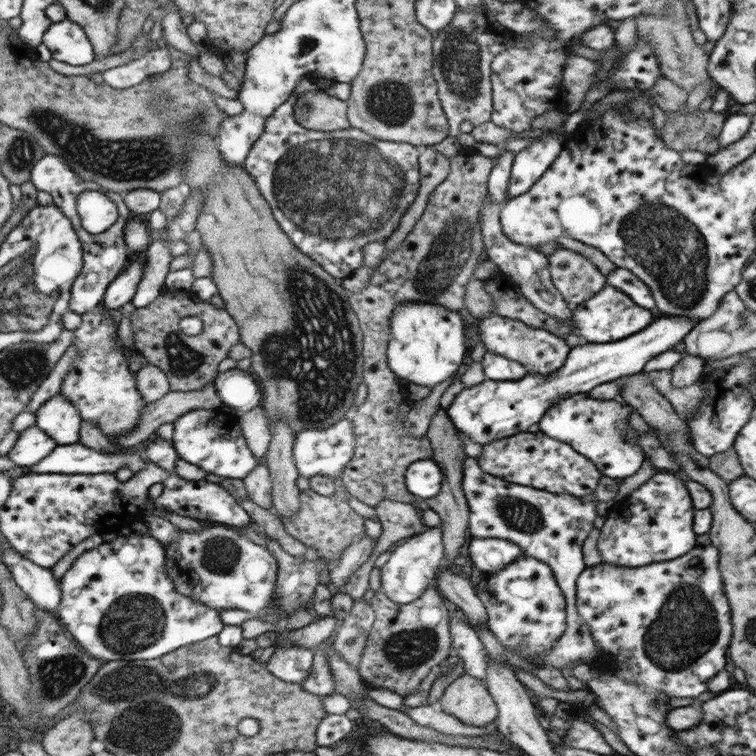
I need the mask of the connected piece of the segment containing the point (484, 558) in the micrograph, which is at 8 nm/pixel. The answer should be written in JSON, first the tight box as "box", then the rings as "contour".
{"box":[464,538,523,574],"contour":[[[470,538],[464,554],[484,574],[499,572],[523,555],[516,544],[498,538]]]}

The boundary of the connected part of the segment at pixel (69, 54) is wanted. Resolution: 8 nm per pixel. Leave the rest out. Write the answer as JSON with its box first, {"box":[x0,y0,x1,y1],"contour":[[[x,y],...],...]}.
{"box":[43,18,96,66],"contour":[[[68,18],[48,27],[43,44],[50,49],[52,59],[74,66],[90,64],[96,59],[84,29]]]}

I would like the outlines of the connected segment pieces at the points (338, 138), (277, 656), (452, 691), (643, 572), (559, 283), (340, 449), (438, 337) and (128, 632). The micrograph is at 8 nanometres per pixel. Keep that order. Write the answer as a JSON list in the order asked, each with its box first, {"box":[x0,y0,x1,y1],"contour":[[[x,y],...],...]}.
[{"box":[243,94,421,279],"contour":[[[292,94],[287,102],[284,102],[279,108],[276,108],[276,111],[266,120],[262,134],[258,137],[258,140],[252,144],[252,148],[250,148],[246,160],[243,162],[243,168],[254,180],[261,195],[267,200],[270,209],[272,209],[272,215],[274,215],[276,221],[278,221],[280,228],[288,235],[292,243],[300,249],[300,252],[308,255],[335,279],[345,279],[364,264],[364,247],[366,247],[366,244],[380,239],[388,239],[398,228],[400,219],[414,202],[421,186],[420,174],[418,172],[418,156],[421,149],[412,143],[378,140],[358,128],[348,128],[346,130],[330,132],[311,131],[308,128],[303,128],[295,122],[295,117],[293,116],[296,97],[298,97],[298,95]]]},{"box":[265,646,314,683],"contour":[[[301,646],[274,649],[265,668],[274,677],[284,681],[300,683],[308,675],[313,664],[314,650]]]},{"box":[437,673,498,728],"contour":[[[467,673],[447,686],[437,707],[467,724],[482,728],[497,720],[498,707],[485,684]]]},{"box":[576,545,733,698],"contour":[[[698,545],[691,552],[673,560],[648,564],[638,568],[626,568],[616,564],[601,563],[594,567],[587,567],[585,572],[578,576],[576,580],[578,615],[590,625],[592,637],[600,645],[601,652],[604,650],[604,652],[609,652],[612,655],[612,658],[619,666],[618,677],[628,679],[628,681],[632,681],[632,683],[636,683],[640,687],[660,690],[670,698],[694,698],[695,696],[700,696],[702,692],[706,692],[709,680],[712,680],[718,672],[725,670],[728,666],[728,646],[731,642],[733,626],[731,623],[731,607],[725,596],[722,574],[719,570],[719,557],[720,552],[714,546]]]},{"box":[548,248,607,306],"contour":[[[558,248],[548,261],[552,282],[568,306],[582,304],[607,285],[607,276],[587,257],[571,249]]]},{"box":[293,417,355,478],"contour":[[[351,417],[336,422],[326,430],[300,430],[295,435],[293,444],[293,459],[300,476],[312,477],[316,474],[327,475],[332,478],[340,477],[345,466],[352,460],[355,436]]]},{"box":[386,302,469,388],"contour":[[[400,302],[400,306],[396,306],[392,314],[392,338],[388,342],[386,364],[399,379],[432,388],[466,367],[469,354],[464,334],[466,326],[458,311],[446,310],[444,306],[426,302]]]},{"box":[58,534,224,662],"contour":[[[119,534],[111,541],[104,541],[96,549],[84,552],[75,562],[70,566],[70,569],[60,577],[59,586],[62,592],[62,599],[60,607],[58,608],[58,616],[61,624],[67,628],[68,632],[73,635],[76,642],[90,654],[91,658],[100,662],[122,661],[128,662],[130,660],[153,660],[160,659],[166,653],[172,652],[180,647],[186,647],[194,643],[199,643],[210,636],[217,636],[217,634],[224,628],[224,623],[220,619],[220,612],[209,607],[204,607],[202,604],[193,602],[186,596],[179,594],[174,589],[172,578],[165,574],[165,546],[156,538],[146,534],[129,534],[129,536],[120,536]]]}]

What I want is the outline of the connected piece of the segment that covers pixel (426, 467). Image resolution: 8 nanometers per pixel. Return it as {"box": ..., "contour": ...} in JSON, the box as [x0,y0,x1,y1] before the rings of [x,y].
{"box":[405,459,444,500],"contour":[[[434,459],[416,460],[405,472],[406,488],[425,500],[434,498],[442,490],[444,473]]]}

